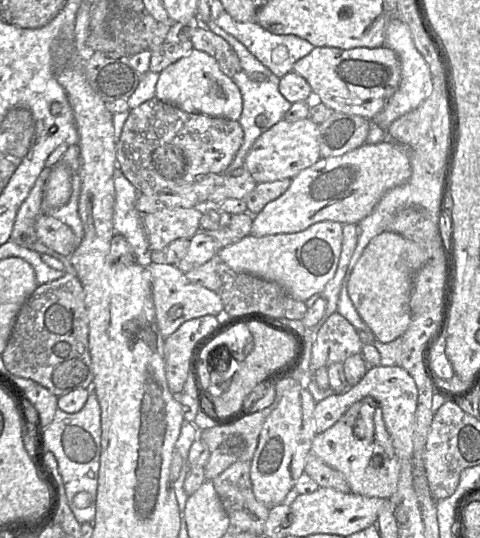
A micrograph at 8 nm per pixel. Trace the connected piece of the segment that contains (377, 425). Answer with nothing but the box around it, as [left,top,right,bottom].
[311,401,400,499]

